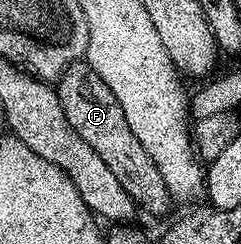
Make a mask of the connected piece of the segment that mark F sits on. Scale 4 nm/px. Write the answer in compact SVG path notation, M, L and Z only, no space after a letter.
M85 65L71 66L56 80L55 90L71 129L75 129L75 133L79 133L79 137L83 137L83 141L87 141L87 145L95 149L97 156L103 160L103 165L107 165L107 169L115 173L119 185L123 185L138 208L149 215L167 214L171 196L163 175L159 173L155 161L151 161L147 149L139 145L139 137L131 133L127 117L123 117L123 105L115 101L115 93L107 89L99 73L90 71Z

